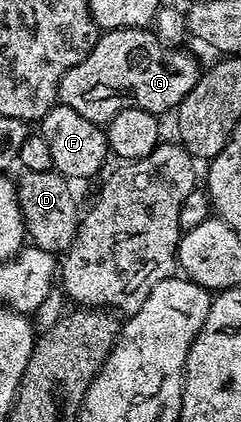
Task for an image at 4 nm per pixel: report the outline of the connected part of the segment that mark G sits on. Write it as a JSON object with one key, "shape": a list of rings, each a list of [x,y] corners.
{"shape":[[[130,27],[129,29],[113,29],[104,31],[96,38],[93,49],[73,69],[65,73],[59,82],[58,102],[69,109],[77,109],[81,117],[94,123],[105,125],[121,109],[140,107],[160,117],[166,111],[174,112],[179,103],[197,85],[201,74],[201,66],[187,51],[178,51],[175,45],[168,45],[160,39],[154,30],[147,27]]]}

